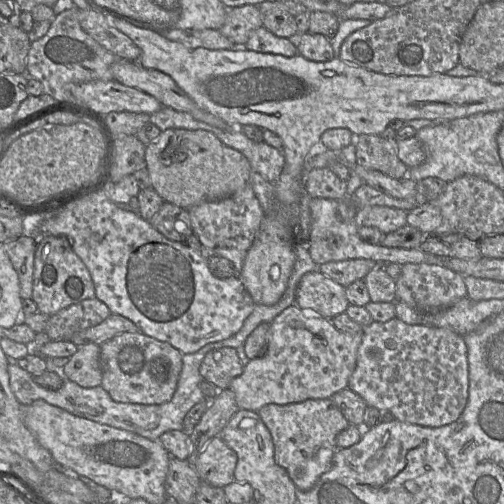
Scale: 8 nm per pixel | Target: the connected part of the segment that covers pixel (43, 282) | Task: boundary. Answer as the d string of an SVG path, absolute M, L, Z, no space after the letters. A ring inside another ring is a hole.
M41 235L34 257L32 300L38 311L51 316L70 305L95 297L95 285L89 269L75 253L65 236Z

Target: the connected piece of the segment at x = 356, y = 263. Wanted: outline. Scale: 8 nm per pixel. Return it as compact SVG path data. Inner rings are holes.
M349 259L321 264L318 266L318 271L346 287L357 280L364 280L377 266L379 264L370 259Z

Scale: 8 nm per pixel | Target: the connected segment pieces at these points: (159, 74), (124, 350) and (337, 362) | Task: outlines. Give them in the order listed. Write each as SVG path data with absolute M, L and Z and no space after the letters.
M118 58L111 71L114 80L149 93L163 106L186 112L217 128L230 128L226 121L199 106L171 76L160 70L144 68L137 61Z
M141 331L119 334L100 345L101 387L116 402L163 404L170 401L176 391L183 365L182 356L171 344Z
M291 305L277 315L270 323L267 342L261 353L250 359L241 375L230 383L239 409L258 412L267 404L290 404L312 398L330 398L336 392L348 388L349 379L356 367L358 348L362 333L348 334L334 327L330 319L304 312L297 305Z

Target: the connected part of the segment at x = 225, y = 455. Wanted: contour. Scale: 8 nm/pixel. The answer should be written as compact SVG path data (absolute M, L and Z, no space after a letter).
M219 436L212 438L198 455L194 468L202 482L224 488L235 481L237 455Z

